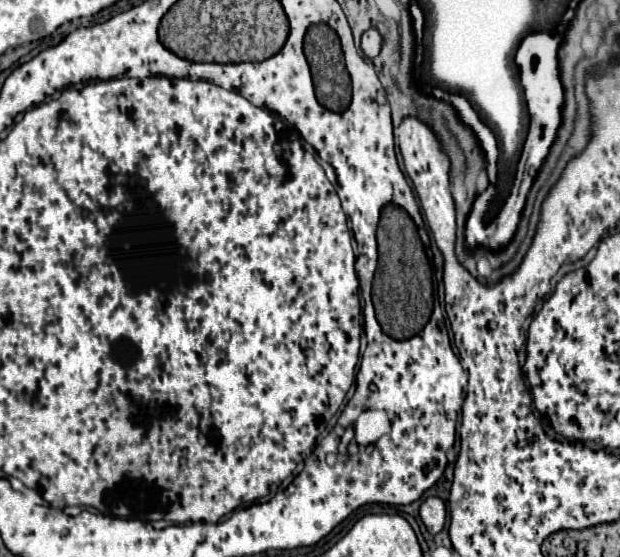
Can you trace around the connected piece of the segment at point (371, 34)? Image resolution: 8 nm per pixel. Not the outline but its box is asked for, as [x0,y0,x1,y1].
[361,29,383,57]

